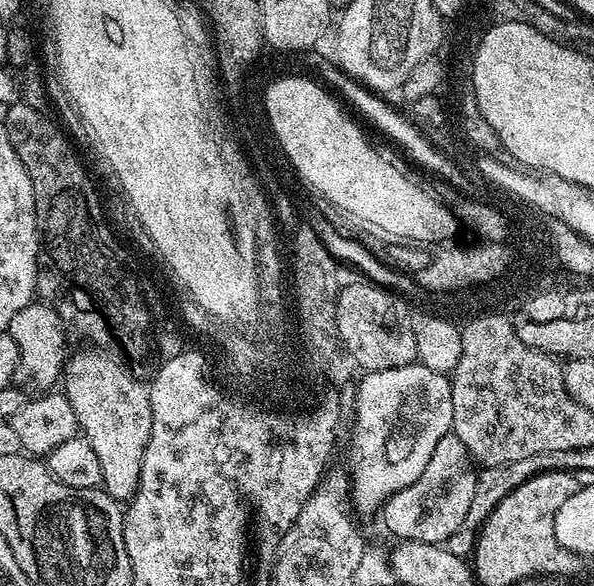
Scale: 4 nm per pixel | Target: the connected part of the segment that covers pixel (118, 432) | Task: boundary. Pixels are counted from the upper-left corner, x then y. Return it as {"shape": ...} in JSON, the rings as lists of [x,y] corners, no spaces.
{"shape":[[[86,348],[87,350],[79,350],[74,355],[73,353],[68,357],[66,361],[66,368],[63,373],[63,391],[71,402],[72,409],[75,410],[75,416],[77,420],[78,427],[82,432],[82,435],[86,440],[91,442],[91,448],[98,455],[101,476],[102,476],[102,487],[104,491],[108,493],[110,497],[118,502],[125,502],[132,499],[132,496],[137,491],[138,482],[141,479],[141,468],[142,468],[142,456],[145,453],[145,448],[147,442],[150,440],[150,430],[151,430],[151,406],[149,392],[146,385],[141,384],[125,367],[124,363],[117,363],[113,359],[109,358],[109,354],[101,351],[97,348]]]}

